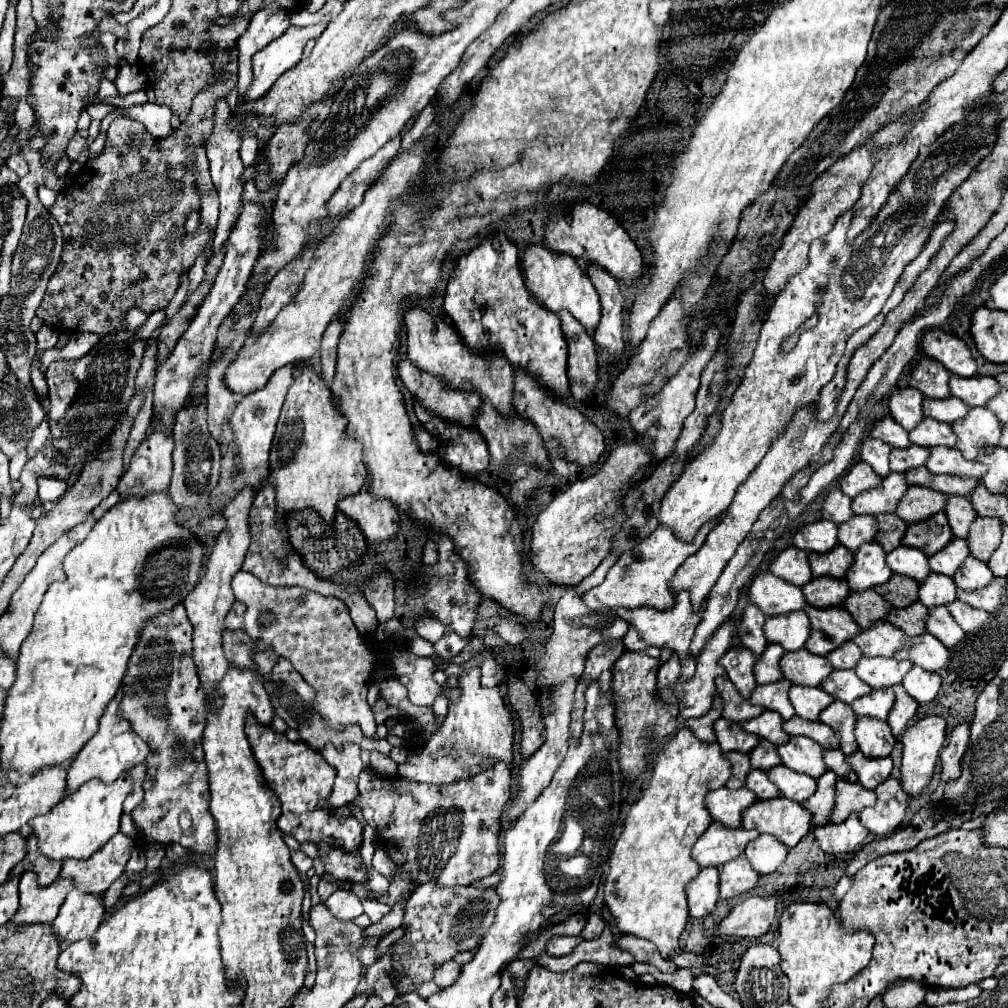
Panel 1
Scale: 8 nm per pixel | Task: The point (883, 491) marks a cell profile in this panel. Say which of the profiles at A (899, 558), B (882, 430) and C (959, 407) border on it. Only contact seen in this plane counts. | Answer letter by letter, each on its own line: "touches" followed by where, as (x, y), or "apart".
A: apart
B: apart
C: apart

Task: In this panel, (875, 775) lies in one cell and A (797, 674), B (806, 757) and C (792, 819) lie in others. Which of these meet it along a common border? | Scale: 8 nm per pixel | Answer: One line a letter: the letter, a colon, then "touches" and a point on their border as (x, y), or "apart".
A: apart
B: apart
C: apart

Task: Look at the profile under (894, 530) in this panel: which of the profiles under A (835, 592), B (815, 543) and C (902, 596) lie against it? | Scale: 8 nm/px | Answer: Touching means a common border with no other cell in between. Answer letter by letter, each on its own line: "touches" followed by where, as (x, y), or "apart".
A: apart
B: apart
C: apart

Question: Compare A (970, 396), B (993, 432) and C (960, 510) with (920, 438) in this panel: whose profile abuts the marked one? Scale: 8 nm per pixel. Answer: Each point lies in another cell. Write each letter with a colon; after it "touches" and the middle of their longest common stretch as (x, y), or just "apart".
A: apart
B: touches (954, 434)
C: apart

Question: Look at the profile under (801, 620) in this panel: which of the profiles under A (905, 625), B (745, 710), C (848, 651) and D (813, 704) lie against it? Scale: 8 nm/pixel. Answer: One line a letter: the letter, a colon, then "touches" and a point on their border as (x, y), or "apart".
A: apart
B: apart
C: apart
D: apart

